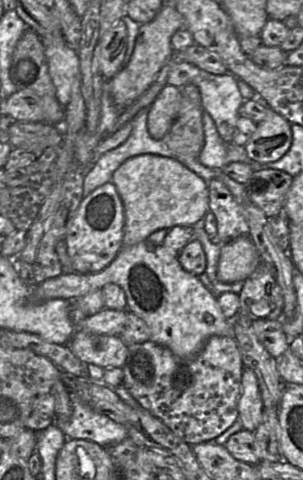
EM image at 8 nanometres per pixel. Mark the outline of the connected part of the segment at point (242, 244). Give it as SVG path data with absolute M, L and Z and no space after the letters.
M239 236L221 247L217 278L223 283L244 282L260 263L260 255L250 236Z

